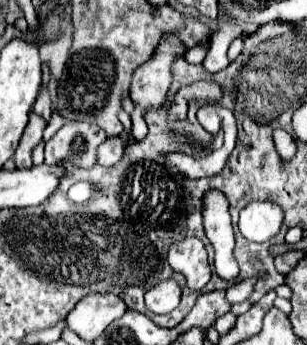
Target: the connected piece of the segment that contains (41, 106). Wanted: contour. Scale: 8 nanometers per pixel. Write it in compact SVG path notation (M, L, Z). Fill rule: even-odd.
M45 75L45 83L43 83L43 93L39 93L39 99L37 99L37 103L35 103L35 113L39 113L39 117L43 117L45 119L45 123L49 123L49 119L51 119L51 113L53 113L53 107L51 107L51 103L49 103L49 93L47 93L47 81L49 81L49 77Z

